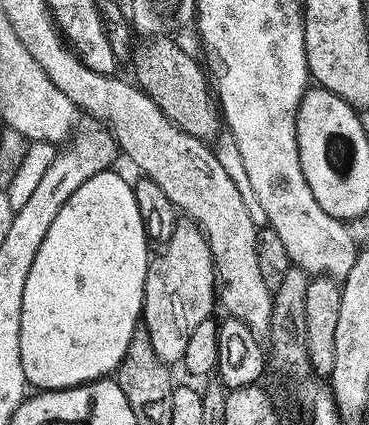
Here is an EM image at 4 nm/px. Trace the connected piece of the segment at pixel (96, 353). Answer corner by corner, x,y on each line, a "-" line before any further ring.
117,171
101,172
96,178
84,182
72,198
68,198
64,210
52,222
52,230
48,230
48,238
44,238
44,246
40,246
40,254
36,254
36,262
32,266
32,274
28,274
28,286
24,286
24,306
22,307
22,329
20,330
20,354
24,362
24,374
27,385
31,389
44,392
63,392
69,388
80,388
83,384
94,384
117,373
118,367
128,354
128,346
132,346
132,338
140,331
140,321
146,307
146,280
150,276
152,263
152,244
146,237
144,222
141,221
136,194
131,181
117,176

